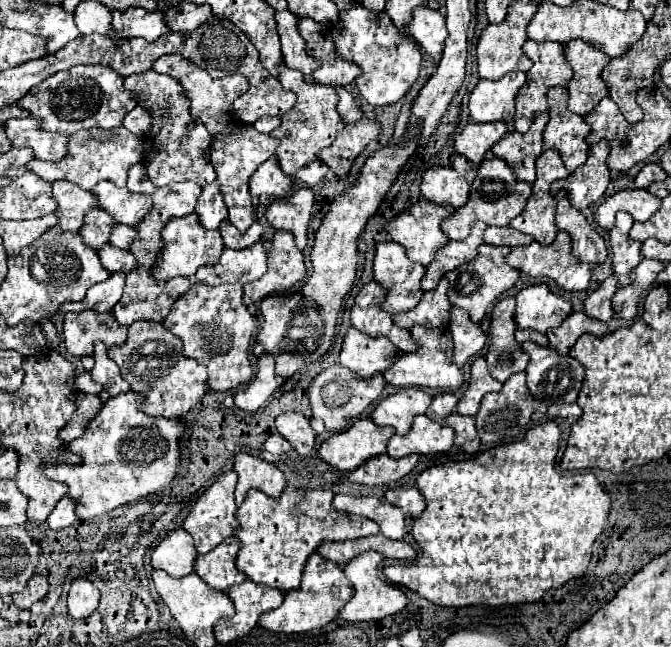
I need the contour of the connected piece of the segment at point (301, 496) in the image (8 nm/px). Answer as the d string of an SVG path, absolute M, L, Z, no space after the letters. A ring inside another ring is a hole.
M250 490L250 494L244 498L242 506L236 510L238 530L234 532L234 536L240 538L240 550L238 550L238 558L236 558L238 570L244 572L248 576L248 580L252 580L252 582L266 584L266 586L286 592L286 590L300 586L300 576L302 576L306 558L312 552L316 552L320 542L324 542L324 540L352 540L352 538L362 538L362 536L370 536L370 534L380 532L378 524L368 518L334 510L332 496L334 496L332 490L284 490L280 494L280 498L274 500L264 492Z

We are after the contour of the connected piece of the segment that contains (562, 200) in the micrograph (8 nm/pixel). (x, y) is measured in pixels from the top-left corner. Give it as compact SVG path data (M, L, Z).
M560 190L556 196L556 226L562 232L568 232L572 238L572 254L582 262L604 262L608 256L606 242L602 236L588 224L588 220L570 206L566 190Z

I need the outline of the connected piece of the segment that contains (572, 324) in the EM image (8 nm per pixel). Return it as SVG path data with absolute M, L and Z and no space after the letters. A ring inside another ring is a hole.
M570 312L570 316L566 316L558 328L550 328L546 336L550 340L552 350L556 350L558 354L568 354L568 350L576 344L582 334L604 336L606 330L606 322L598 322L586 316L584 312Z

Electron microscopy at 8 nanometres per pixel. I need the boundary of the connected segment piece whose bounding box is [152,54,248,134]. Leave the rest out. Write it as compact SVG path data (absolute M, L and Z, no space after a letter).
M168 54L168 56L158 58L152 68L158 74L168 74L168 76L176 78L178 82L182 82L182 86L186 90L186 96L190 100L190 116L192 116L190 128L194 128L198 122L202 122L210 134L220 134L222 130L228 130L230 122L234 122L232 104L238 96L242 96L248 90L248 80L242 74L212 78L208 72L200 70L198 66L194 66L192 62L188 62L186 58L178 56L178 54Z

